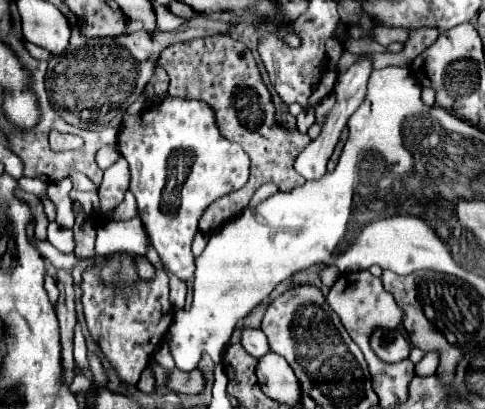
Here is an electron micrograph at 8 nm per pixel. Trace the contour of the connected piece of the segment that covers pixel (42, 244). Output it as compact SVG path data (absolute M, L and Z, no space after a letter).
M31 221L31 229L27 229L27 233L31 233L31 241L35 241L35 247L39 249L39 253L43 253L43 257L47 257L57 269L67 269L69 267L69 271L73 271L73 267L81 261L79 257L75 257L71 253L69 255L63 255L49 241L39 241L35 237L35 221Z

